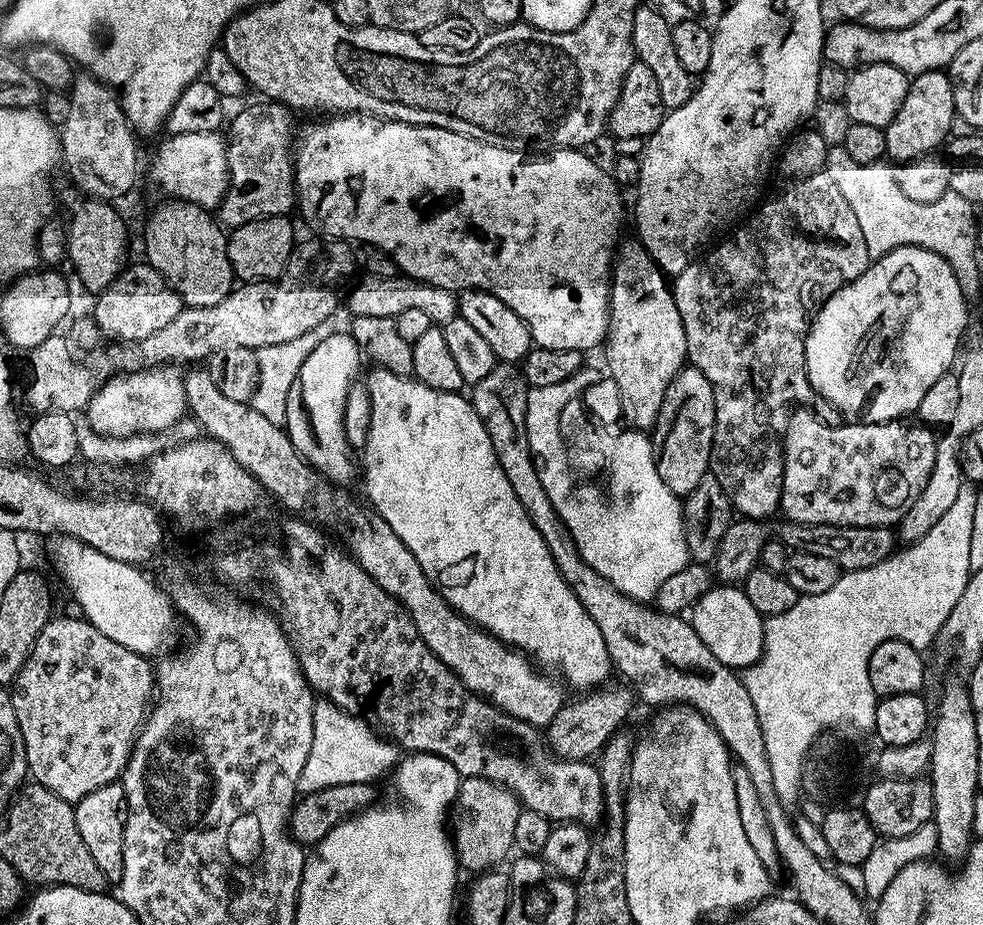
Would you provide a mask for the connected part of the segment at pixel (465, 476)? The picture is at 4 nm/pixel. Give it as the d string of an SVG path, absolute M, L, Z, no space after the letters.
M373 367L371 371L372 373L366 377L366 383L372 403L372 418L368 445L362 449L362 456L364 456L362 476L364 472L364 492L368 495L369 502L373 504L371 507L374 512L390 524L394 534L398 534L398 538L406 544L411 554L418 558L430 583L453 610L459 612L476 627L484 629L489 635L499 639L508 648L519 650L524 656L535 661L537 665L545 664L546 667L553 668L557 672L555 675L562 678L563 683L569 689L592 690L603 685L603 680L608 675L613 675L614 665L606 650L606 642L602 642L602 630L598 630L598 626L594 626L594 618L590 618L590 614L586 614L582 602L578 602L578 598L572 592L572 587L564 581L562 574L556 568L554 558L550 554L542 534L538 534L534 522L530 522L526 510L522 510L522 502L518 502L518 494L514 494L514 486L510 486L510 481L506 478L506 470L502 470L502 466L498 462L498 454L494 454L490 434L486 434L486 426L482 426L482 418L478 418L478 414L472 409L471 399L459 392L439 392L420 383L415 378L390 374L390 370L385 368Z

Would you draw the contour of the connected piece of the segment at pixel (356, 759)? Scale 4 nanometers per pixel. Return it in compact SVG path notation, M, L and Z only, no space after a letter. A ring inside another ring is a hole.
M317 699L314 706L314 738L310 742L310 754L306 758L306 766L302 766L300 776L296 779L296 791L300 794L326 790L326 786L346 786L347 784L362 783L372 784L383 774L391 769L394 760L388 757L388 744L382 737L376 736L376 732L367 724L360 720L359 715L346 712L329 700Z

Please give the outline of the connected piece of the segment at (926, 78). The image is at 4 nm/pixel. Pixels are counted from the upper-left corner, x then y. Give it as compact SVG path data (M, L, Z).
M947 71L923 72L911 77L908 81L906 102L902 102L898 114L894 114L888 127L883 129L887 159L892 162L915 162L935 153L932 151L949 139L953 131L952 120L956 119L954 90Z

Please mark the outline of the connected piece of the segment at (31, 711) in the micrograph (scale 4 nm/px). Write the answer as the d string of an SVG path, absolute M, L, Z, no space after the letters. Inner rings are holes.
M59 616L49 620L40 631L28 661L16 675L11 697L26 746L31 779L72 802L80 793L92 792L105 782L121 779L154 700L156 673L149 657L118 646L118 642L106 638L87 620Z

